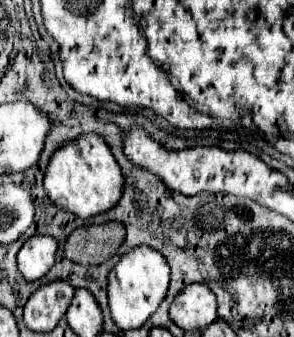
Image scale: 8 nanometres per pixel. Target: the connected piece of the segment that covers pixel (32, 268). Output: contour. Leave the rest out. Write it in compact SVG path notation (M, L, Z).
M31 236L17 254L17 268L27 282L39 280L55 264L57 242L49 236Z

